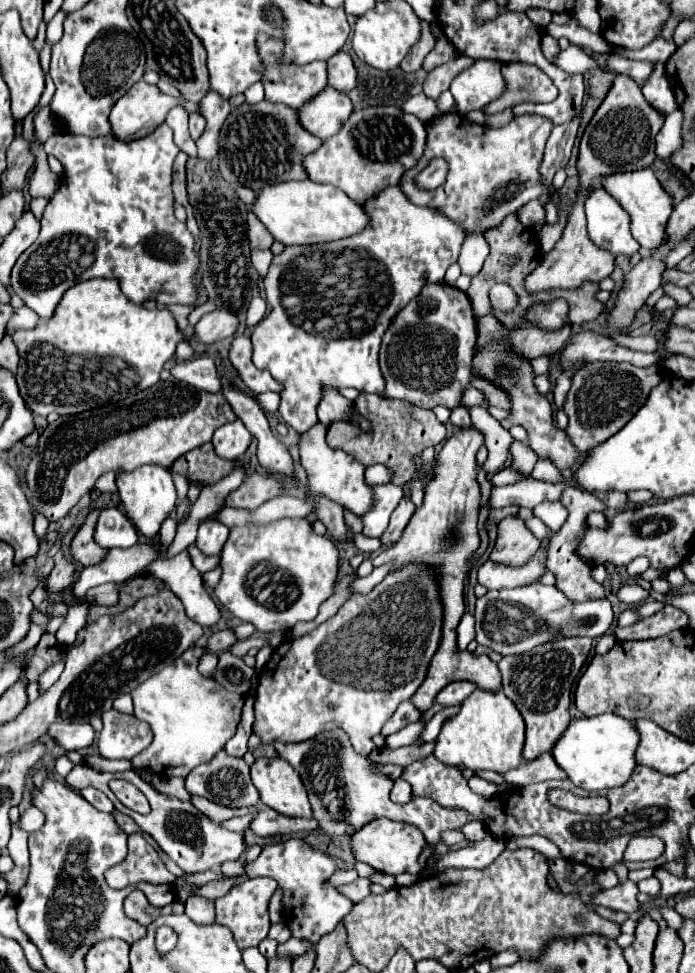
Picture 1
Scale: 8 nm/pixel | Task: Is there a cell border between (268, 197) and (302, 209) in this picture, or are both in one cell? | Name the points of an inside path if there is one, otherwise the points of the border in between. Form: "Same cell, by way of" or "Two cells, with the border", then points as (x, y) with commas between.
Same cell, by way of (285, 209)

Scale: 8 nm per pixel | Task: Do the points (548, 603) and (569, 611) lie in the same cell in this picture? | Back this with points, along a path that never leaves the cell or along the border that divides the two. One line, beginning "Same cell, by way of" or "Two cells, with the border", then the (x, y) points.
Same cell, by way of (548, 615)

